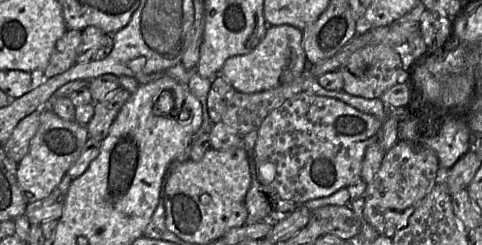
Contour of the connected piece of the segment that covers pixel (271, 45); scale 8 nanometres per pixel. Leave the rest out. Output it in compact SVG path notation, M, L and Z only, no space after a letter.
M278 25L268 26L264 36L251 52L228 58L219 74L235 91L251 94L290 83L305 70L306 54L303 49L302 30L290 25Z

